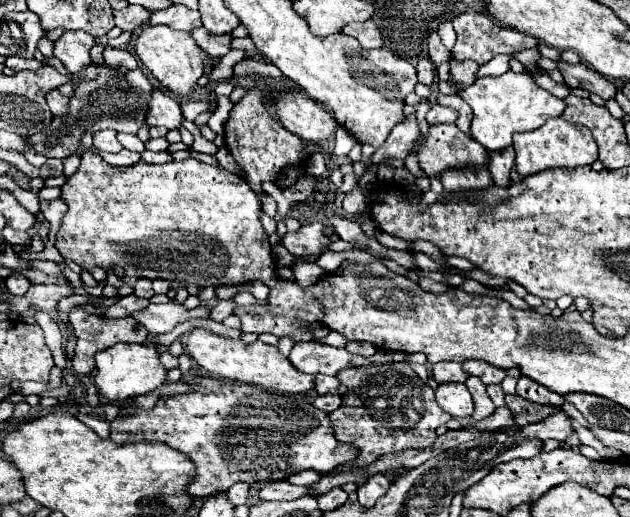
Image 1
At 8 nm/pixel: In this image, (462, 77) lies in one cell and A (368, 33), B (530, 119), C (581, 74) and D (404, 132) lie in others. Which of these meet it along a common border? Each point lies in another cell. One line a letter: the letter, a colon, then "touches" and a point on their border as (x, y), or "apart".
A: apart
B: touches (470, 84)
C: apart
D: apart

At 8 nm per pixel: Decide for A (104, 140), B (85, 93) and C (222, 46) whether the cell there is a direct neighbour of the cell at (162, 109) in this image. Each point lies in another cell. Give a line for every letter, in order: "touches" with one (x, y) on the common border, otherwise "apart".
A: apart
B: touches (148, 106)
C: apart

